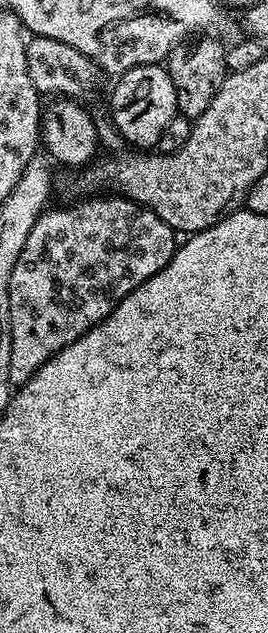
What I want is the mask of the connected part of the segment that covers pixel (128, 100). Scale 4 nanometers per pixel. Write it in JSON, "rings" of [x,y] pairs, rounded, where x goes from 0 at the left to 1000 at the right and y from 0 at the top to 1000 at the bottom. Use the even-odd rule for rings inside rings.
{"rings":[[[616,103],[511,104],[437,125],[410,148],[403,175],[448,215],[500,234],[586,232],[612,202],[664,179],[657,139],[642,139],[642,120]]]}

